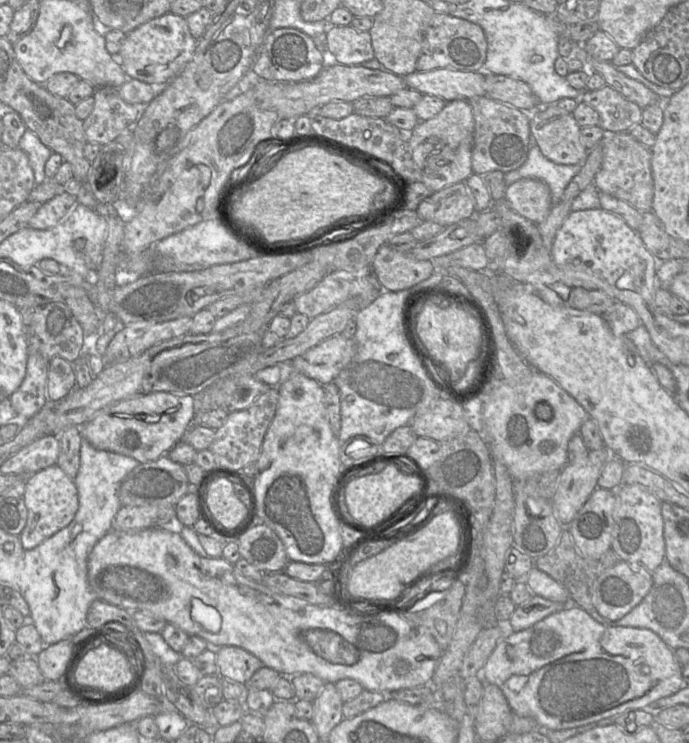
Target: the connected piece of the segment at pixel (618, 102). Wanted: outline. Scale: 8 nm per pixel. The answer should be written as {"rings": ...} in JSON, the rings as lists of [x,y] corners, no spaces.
{"rings":[[[608,85],[594,91],[582,91],[580,100],[598,112],[598,126],[606,133],[627,132],[641,123],[643,109]]]}

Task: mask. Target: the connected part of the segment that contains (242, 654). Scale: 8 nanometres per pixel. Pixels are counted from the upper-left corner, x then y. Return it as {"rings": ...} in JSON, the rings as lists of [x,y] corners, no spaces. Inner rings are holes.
{"rings":[[[222,646],[216,650],[218,674],[234,682],[246,684],[263,663],[256,656],[237,646]]]}

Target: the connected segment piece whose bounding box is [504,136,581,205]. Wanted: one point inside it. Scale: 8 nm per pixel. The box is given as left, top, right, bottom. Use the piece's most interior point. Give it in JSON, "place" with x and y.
{"place":[557,177]}

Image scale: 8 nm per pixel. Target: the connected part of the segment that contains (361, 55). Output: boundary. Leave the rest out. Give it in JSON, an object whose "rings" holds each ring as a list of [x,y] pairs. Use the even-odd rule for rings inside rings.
{"rings":[[[330,26],[326,32],[326,48],[331,52],[337,63],[342,65],[361,65],[375,59],[370,32],[359,31],[349,26]]]}

